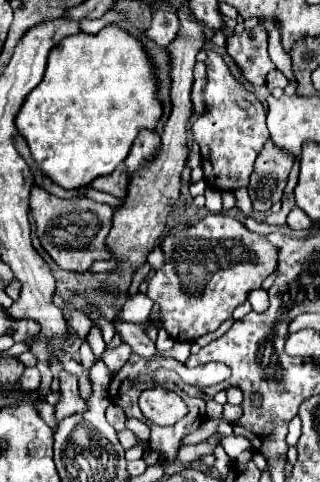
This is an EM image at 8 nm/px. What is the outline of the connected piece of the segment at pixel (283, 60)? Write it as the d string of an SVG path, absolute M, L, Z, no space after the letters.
M278 24L272 26L272 30L268 32L268 36L270 36L270 58L272 58L272 62L276 64L276 68L278 68L290 82L295 82L296 79L294 74L292 74L292 66L290 66L290 56L288 56L288 52L282 48L282 34L280 34Z

